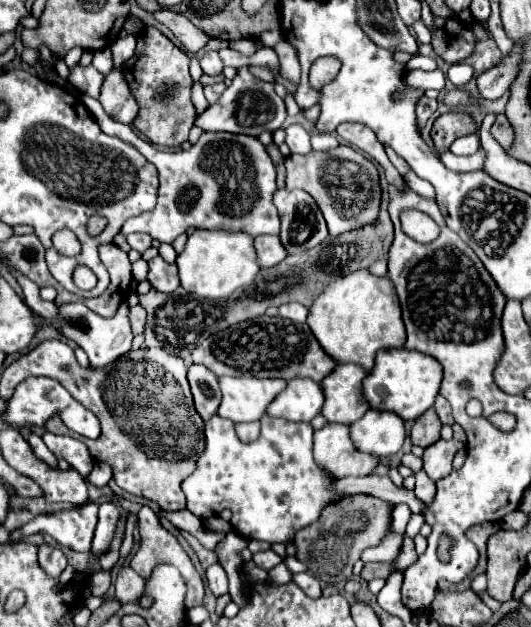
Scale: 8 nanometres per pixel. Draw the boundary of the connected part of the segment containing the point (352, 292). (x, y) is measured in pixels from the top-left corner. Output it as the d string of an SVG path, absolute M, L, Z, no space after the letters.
M369 270L351 272L349 276L341 276L341 280L333 280L333 284L313 302L307 324L323 350L339 364L353 362L365 370L373 368L377 350L401 348L405 344L405 326L395 286L387 276L379 278Z

